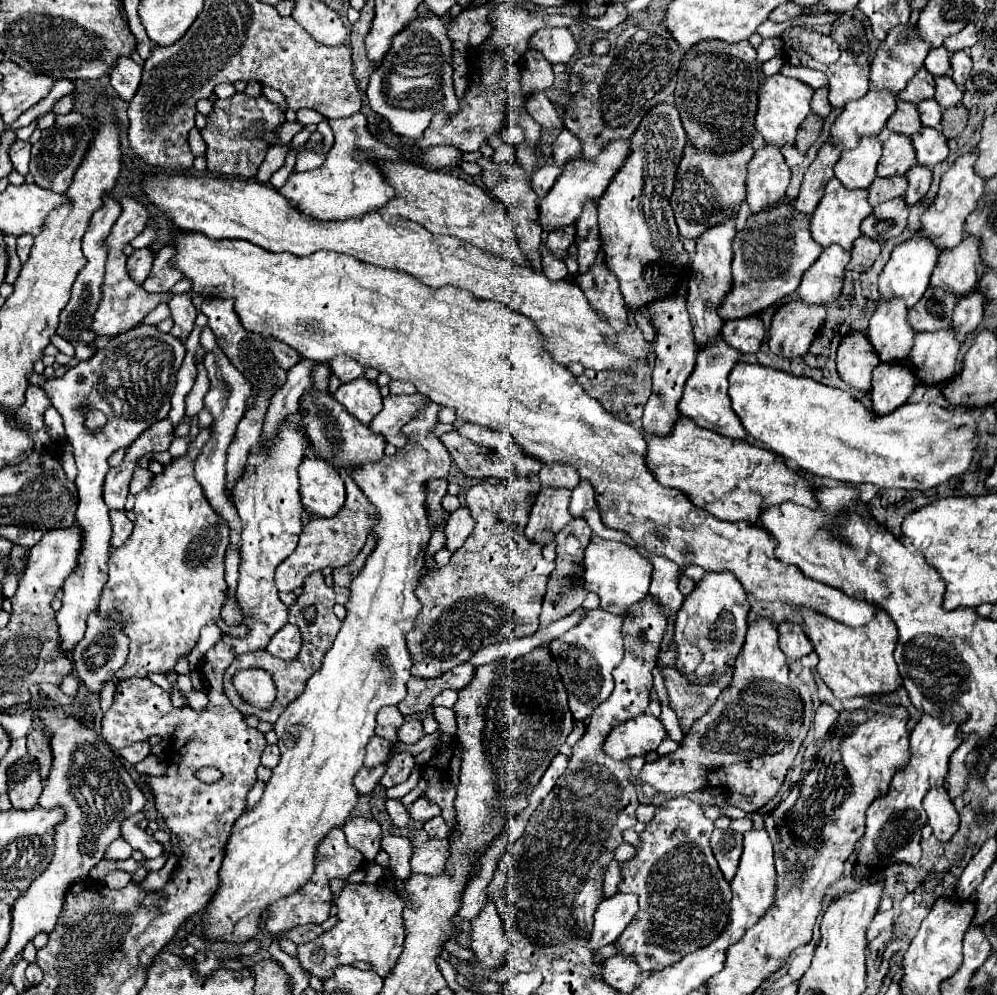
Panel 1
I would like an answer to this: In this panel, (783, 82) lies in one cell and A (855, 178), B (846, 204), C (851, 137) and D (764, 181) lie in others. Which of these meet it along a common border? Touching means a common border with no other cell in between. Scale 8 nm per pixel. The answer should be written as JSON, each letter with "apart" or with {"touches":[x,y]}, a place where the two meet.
{"A":"apart","B":"apart","C":"apart","D":{"touches":[773,145]}}

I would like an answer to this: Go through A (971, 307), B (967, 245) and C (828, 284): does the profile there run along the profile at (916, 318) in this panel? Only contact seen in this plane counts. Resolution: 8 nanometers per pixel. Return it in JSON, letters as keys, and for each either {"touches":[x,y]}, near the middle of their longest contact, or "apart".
{"A":{"touches":[952,311]},"B":{"touches":[944,289]},"C":"apart"}

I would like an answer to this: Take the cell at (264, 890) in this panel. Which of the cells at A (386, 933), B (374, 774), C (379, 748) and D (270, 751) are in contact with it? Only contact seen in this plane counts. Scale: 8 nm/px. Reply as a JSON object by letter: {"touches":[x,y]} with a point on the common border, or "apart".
{"A":"apart","B":{"touches":[353,781]},"C":{"touches":[365,748]},"D":{"touches":[279,756]}}

